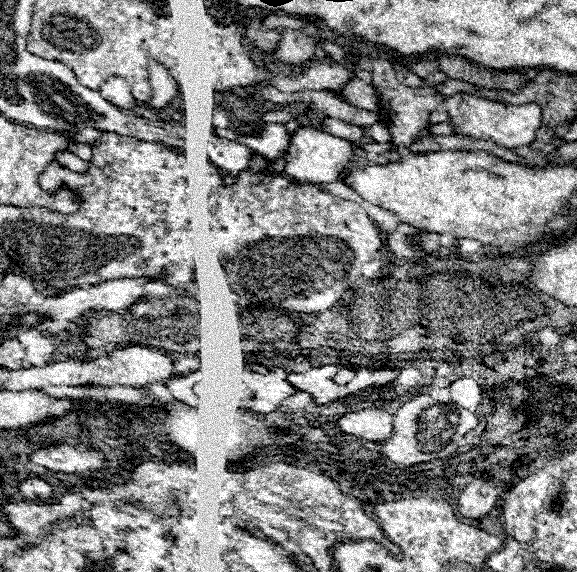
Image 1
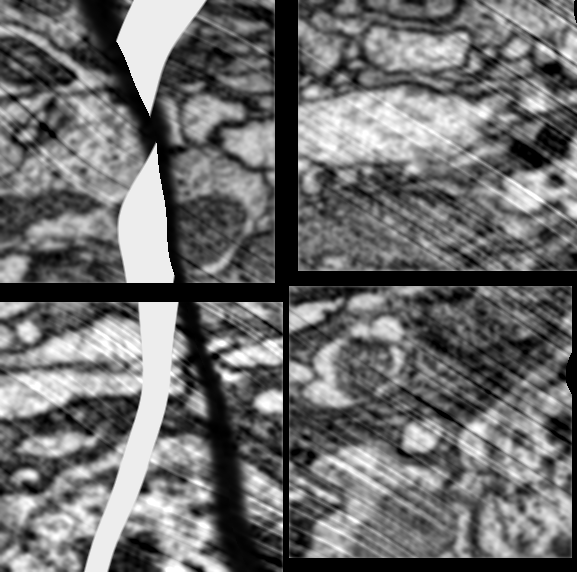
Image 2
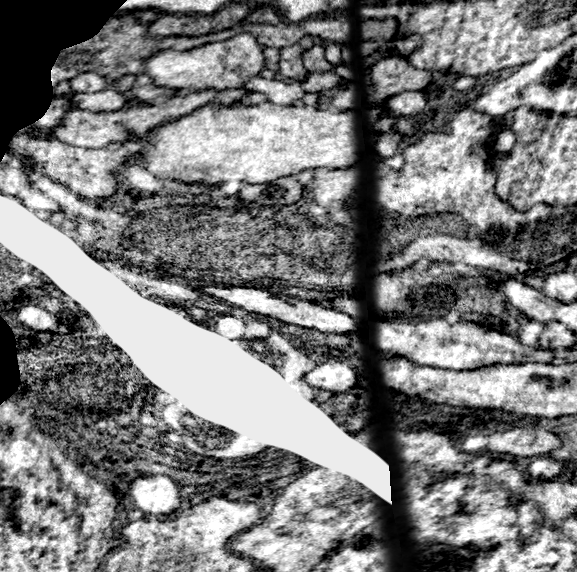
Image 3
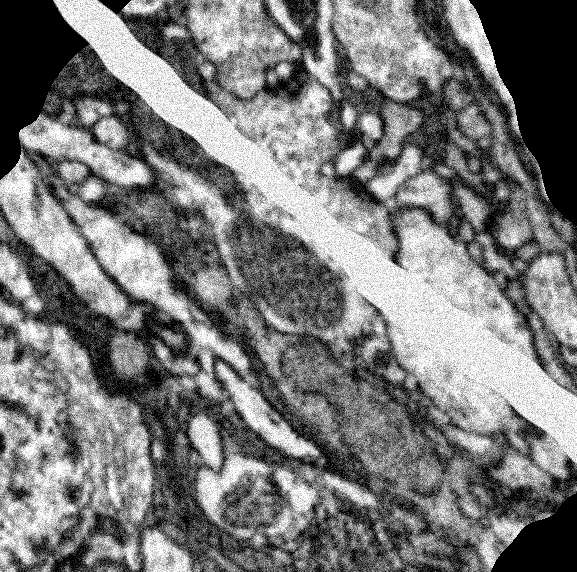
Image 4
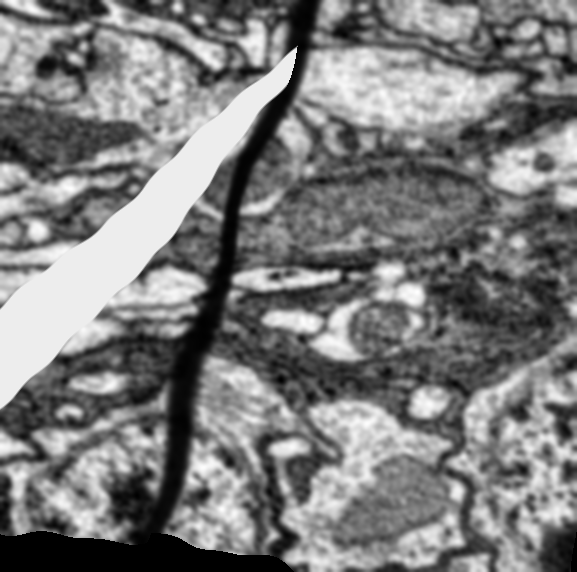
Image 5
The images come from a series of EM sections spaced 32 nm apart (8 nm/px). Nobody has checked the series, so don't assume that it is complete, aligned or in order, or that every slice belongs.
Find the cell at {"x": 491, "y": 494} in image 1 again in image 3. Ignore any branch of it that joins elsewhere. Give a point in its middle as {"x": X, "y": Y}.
{"x": 154, "y": 494}

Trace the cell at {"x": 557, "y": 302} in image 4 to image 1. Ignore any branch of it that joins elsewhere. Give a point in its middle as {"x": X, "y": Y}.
{"x": 469, "y": 116}

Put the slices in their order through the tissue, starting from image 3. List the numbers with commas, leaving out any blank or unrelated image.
3, 4, 2, 5, 1

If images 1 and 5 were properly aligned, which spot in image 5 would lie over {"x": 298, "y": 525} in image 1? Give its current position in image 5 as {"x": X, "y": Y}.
{"x": 222, "y": 417}

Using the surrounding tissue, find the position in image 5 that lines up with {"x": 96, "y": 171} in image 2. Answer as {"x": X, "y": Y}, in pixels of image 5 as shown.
{"x": 158, "y": 109}

